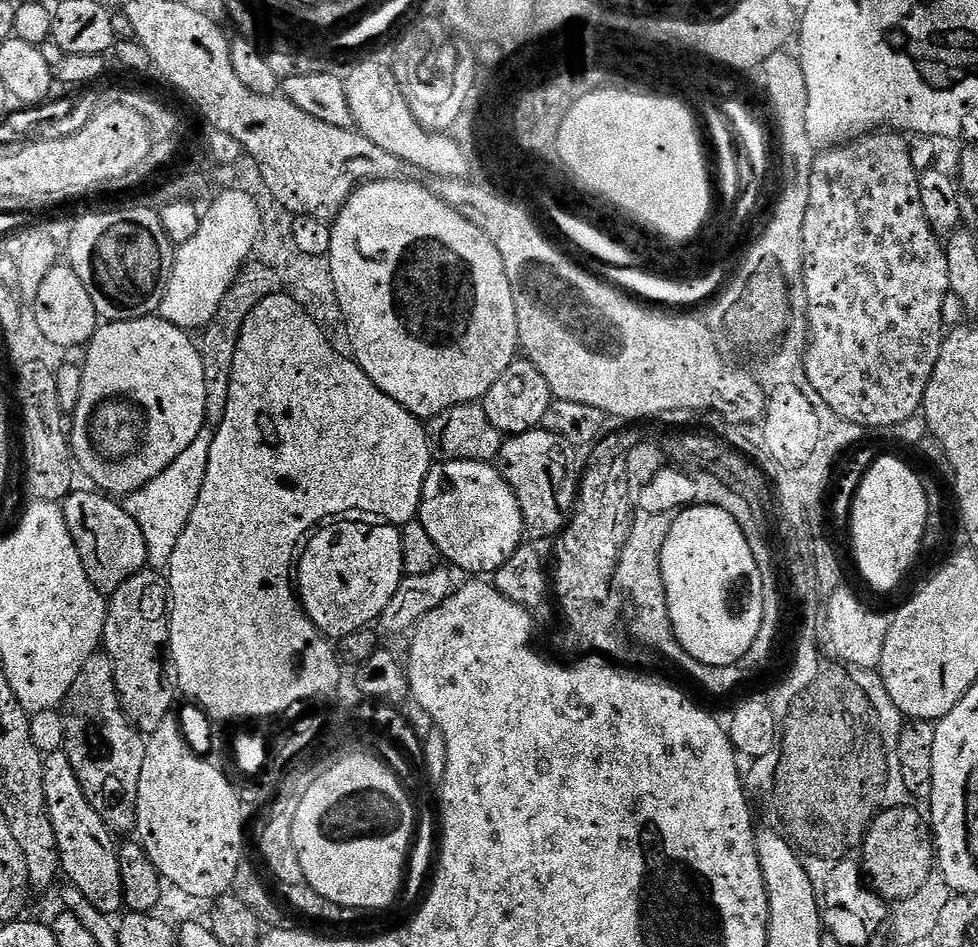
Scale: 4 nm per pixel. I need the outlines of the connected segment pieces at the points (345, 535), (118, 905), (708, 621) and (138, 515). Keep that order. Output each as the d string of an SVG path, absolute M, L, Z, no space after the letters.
M348 518L343 522L332 522L327 526L321 527L307 541L306 547L303 549L302 555L298 560L298 599L305 614L314 622L316 629L333 642L342 642L347 636L363 633L363 628L370 627L380 615L381 619L391 609L396 597L400 595L400 589L406 579L404 570L404 537L401 529L395 524L385 524L383 522L364 522L368 524L359 524L356 520L359 519Z
M63 750L44 757L44 773L42 774L42 786L46 786L46 806L50 814L50 822L54 826L54 838L58 838L58 850L60 851L60 867L63 875L68 876L67 883L73 888L82 890L92 905L102 910L102 914L115 917L116 912L123 913L124 887L122 886L122 870L120 869L120 854L118 851L117 837L98 818L98 810L90 806L86 794L82 794L82 786L78 782L78 774L74 774L74 766L70 766L70 758Z
M705 504L684 508L675 517L662 548L661 570L673 632L690 657L708 667L728 670L751 653L758 630L762 630L766 610L762 574L758 571L758 562L754 562L754 550L750 550L750 542L746 542L746 534L742 534L738 522L734 522L726 510Z
M211 431L201 432L200 437L161 476L123 501L130 518L138 522L142 538L146 538L147 567L153 572L167 573L170 558L174 558L174 550L178 550L178 538L182 538L194 514L194 506L198 506L198 498L202 494L202 486L208 473L212 438Z

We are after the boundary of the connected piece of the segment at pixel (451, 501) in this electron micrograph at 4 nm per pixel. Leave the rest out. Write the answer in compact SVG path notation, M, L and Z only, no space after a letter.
M445 459L443 463L437 463L433 467L424 483L418 522L424 527L426 534L434 538L434 546L438 546L441 557L453 569L461 568L462 571L469 572L472 575L469 577L472 578L491 577L499 568L506 566L512 555L525 543L524 515L518 506L518 498L500 475L499 467L491 463L452 459Z

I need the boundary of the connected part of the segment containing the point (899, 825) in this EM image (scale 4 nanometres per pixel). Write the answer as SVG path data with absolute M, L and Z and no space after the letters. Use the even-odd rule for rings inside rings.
M892 812L882 818L882 824L870 836L868 856L860 856L868 886L885 903L912 896L926 880L928 866L935 859L935 841L931 830L924 830L922 822L910 812Z

